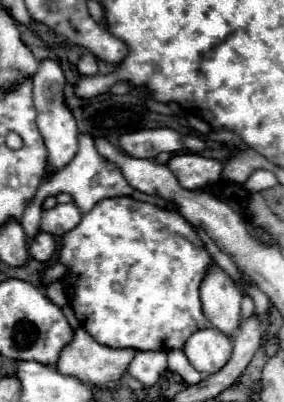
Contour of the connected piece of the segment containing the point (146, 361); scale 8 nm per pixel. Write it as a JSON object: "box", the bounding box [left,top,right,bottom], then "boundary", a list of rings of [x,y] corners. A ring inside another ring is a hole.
{"box":[129,352,167,386],"boundary":[[[137,352],[129,364],[129,374],[143,386],[153,386],[167,370],[167,352]]]}

